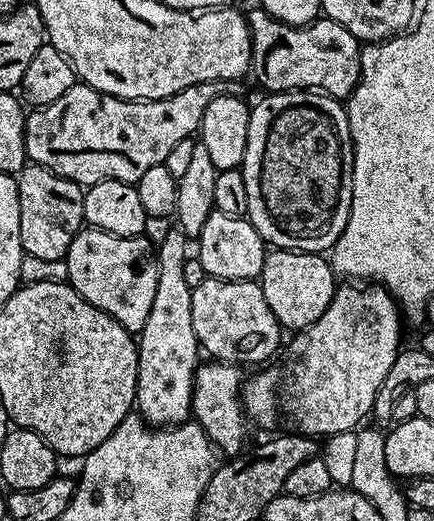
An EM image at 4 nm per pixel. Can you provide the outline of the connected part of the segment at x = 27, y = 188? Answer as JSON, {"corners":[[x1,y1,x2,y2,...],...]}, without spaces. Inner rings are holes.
{"corners":[[27,163,16,174,20,195,20,243,25,256,63,259,76,234,84,228,83,186,56,175,43,165]]}

